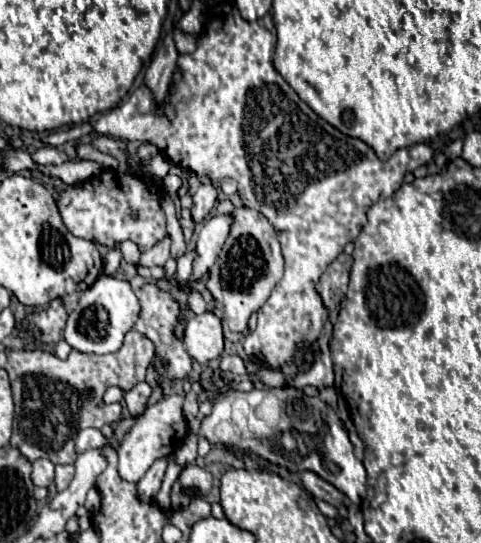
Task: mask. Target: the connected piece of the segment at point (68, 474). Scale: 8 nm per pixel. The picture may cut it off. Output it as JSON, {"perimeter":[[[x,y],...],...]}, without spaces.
{"perimeter":[[[55,466],[55,484],[57,490],[65,490],[75,476],[75,466]]]}

